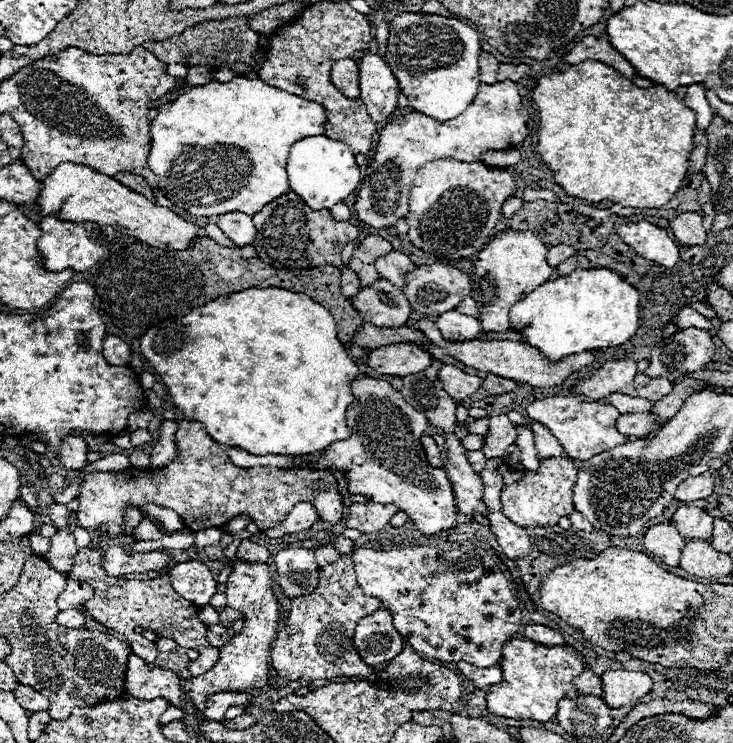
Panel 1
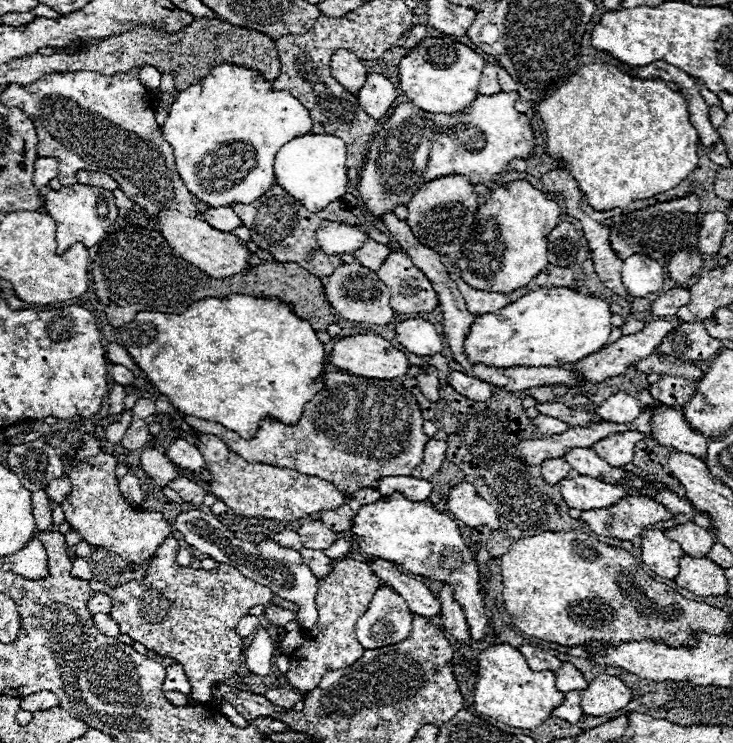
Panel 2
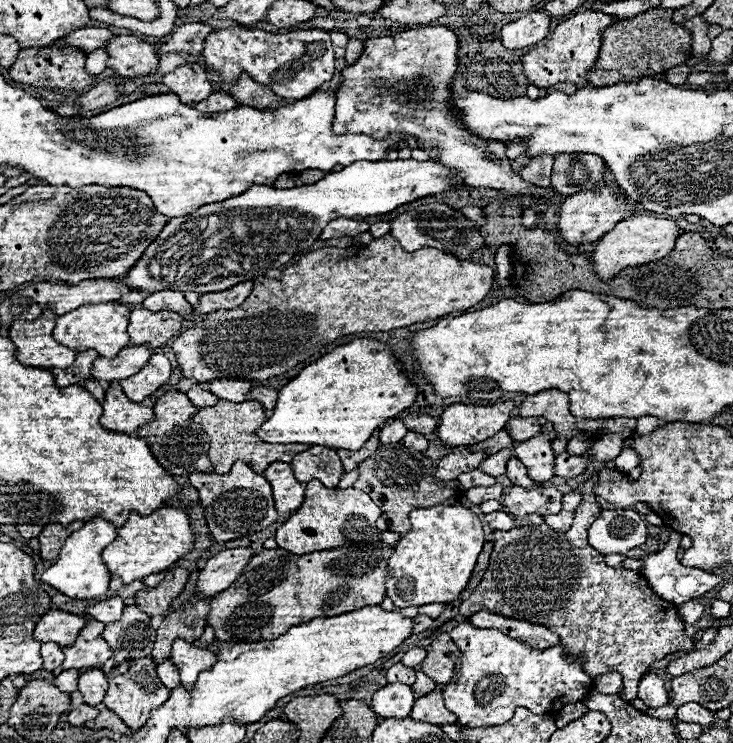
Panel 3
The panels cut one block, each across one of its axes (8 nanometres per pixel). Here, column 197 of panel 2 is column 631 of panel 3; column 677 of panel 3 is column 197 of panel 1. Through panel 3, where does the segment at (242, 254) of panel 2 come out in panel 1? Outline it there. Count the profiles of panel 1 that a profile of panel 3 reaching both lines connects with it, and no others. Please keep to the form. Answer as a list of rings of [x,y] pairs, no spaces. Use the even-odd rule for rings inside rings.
[[[64,162],[40,184],[42,184],[42,194],[36,200],[36,204],[40,206],[40,212],[44,216],[60,214],[64,220],[78,220],[78,222],[90,220],[96,224],[114,226],[114,230],[130,234],[140,242],[156,248],[186,250],[192,246],[192,240],[200,238],[202,234],[202,230],[194,222],[184,220],[174,210],[166,206],[156,206],[142,194],[122,186],[110,176],[94,172],[88,166]]]

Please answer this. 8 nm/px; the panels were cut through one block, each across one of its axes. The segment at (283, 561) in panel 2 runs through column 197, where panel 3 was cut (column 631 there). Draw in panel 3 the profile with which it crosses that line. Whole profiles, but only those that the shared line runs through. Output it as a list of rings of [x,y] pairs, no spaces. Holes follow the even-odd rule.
[[[602,510],[588,528],[590,546],[600,554],[626,554],[648,538],[646,522],[636,510]]]

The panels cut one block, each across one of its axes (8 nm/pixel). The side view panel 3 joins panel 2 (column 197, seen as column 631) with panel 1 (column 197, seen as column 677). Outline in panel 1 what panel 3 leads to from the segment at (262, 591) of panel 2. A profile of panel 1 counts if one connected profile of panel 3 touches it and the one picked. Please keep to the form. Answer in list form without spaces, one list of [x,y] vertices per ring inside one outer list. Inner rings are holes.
[[[80,548],[74,556],[74,564],[70,570],[70,578],[88,582],[94,588],[94,598],[90,598],[84,608],[86,614],[92,616],[96,622],[100,622],[106,628],[112,628],[118,634],[130,634],[134,628],[144,628],[154,632],[158,638],[170,638],[180,648],[196,650],[199,654],[210,652],[210,662],[206,662],[206,670],[210,670],[218,658],[216,648],[211,648],[210,642],[206,640],[208,626],[198,620],[198,610],[188,600],[182,600],[170,586],[170,576],[158,576],[152,580],[126,580],[126,578],[110,578],[102,568],[102,554],[92,548]],[[213,649],[213,650],[212,650]],[[213,652],[213,656],[211,656]],[[215,657],[215,658],[214,658]],[[215,663],[215,664],[208,664]]]

